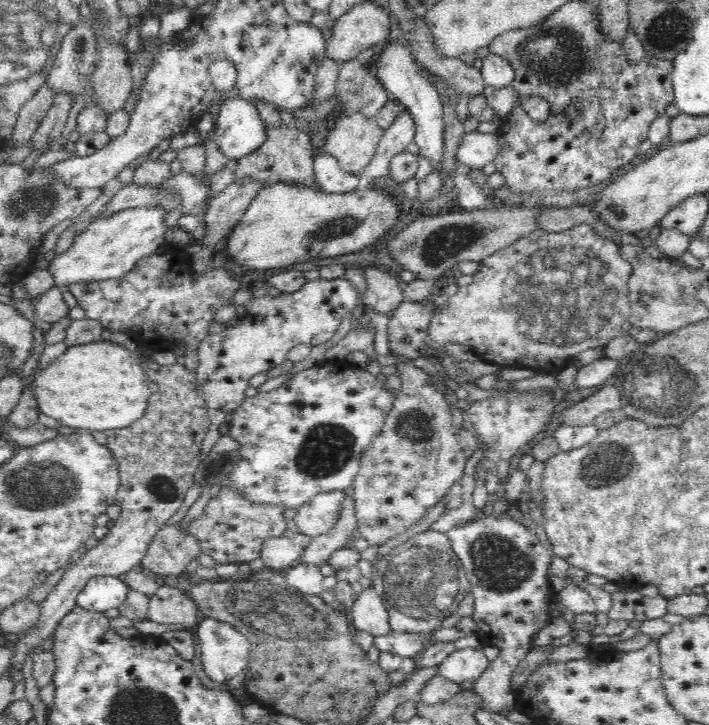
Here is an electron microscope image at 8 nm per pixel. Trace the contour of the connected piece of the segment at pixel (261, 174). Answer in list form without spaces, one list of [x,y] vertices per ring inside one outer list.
[[[266,124],[266,142],[254,150],[252,154],[237,160],[233,180],[238,178],[253,178],[262,184],[288,183],[300,188],[316,187],[315,172],[313,167],[314,152],[310,145],[309,133],[302,132],[294,125],[279,124],[278,126]]]

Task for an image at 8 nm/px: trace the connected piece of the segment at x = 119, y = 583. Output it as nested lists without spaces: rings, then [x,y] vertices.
[[[95,576],[80,591],[77,605],[103,613],[110,608],[119,608],[124,604],[131,588],[117,576]]]

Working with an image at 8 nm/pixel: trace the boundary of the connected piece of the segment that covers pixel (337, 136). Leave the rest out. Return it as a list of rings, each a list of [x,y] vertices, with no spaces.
[[[362,112],[344,115],[327,134],[324,153],[336,158],[342,170],[358,174],[375,158],[384,131],[375,117],[368,118]]]

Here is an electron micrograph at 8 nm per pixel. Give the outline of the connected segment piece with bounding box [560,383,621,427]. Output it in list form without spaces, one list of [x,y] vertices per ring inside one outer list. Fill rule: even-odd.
[[[605,384],[597,389],[587,399],[577,400],[576,403],[562,412],[560,420],[568,426],[592,424],[594,419],[607,411],[621,408],[621,392],[617,385]]]

